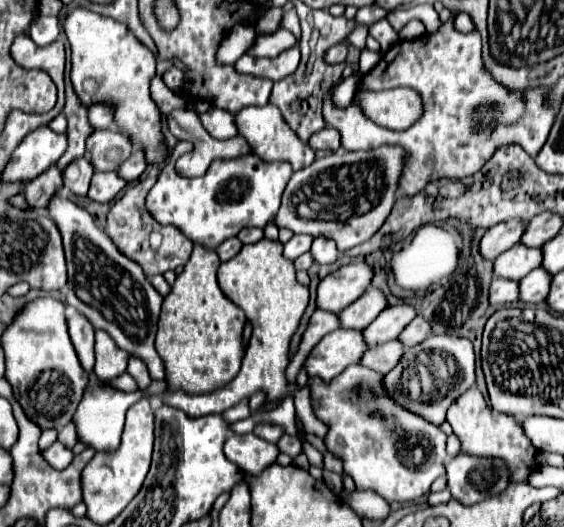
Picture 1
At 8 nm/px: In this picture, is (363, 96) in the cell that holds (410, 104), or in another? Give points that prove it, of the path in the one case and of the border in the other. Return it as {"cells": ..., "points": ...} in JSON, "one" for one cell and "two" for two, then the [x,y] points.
{"cells":"one","points":[[387,103]]}

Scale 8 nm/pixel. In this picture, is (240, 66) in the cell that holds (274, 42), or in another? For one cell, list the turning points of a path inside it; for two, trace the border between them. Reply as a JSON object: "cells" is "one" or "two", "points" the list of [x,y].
{"cells":"two","points":[[246,54],[252,55],[254,58],[273,58],[298,44]]}

